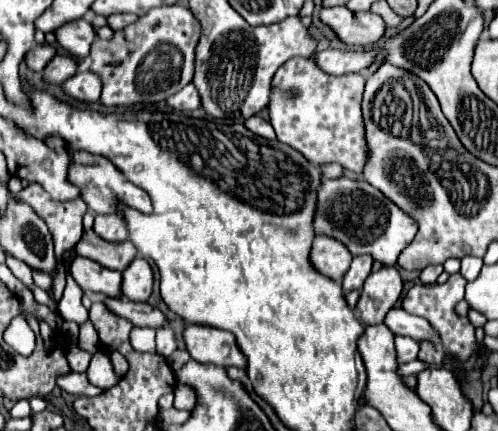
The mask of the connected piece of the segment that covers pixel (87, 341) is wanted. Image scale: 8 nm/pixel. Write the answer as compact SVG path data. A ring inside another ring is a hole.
M89 319L84 324L80 325L78 344L80 348L91 354L99 350L99 337Z

